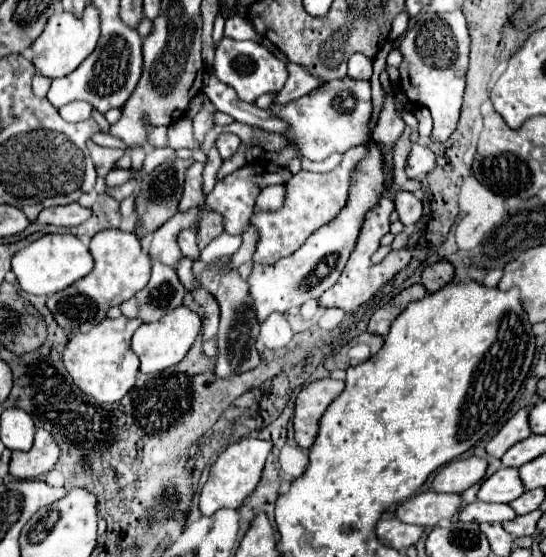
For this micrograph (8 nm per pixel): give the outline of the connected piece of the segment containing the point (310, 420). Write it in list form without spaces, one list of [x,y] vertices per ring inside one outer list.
[[[321,379],[313,381],[301,389],[295,403],[295,441],[303,449],[311,449],[319,431],[319,419],[323,417],[325,409],[331,401],[343,391],[345,383],[335,379]]]

